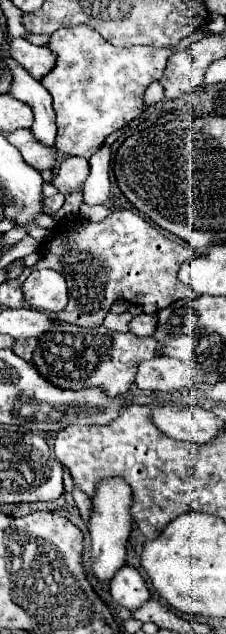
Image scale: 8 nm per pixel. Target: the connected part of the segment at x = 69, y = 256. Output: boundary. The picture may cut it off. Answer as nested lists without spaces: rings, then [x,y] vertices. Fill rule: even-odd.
[[[116,209],[100,223],[74,219],[64,227],[56,227],[54,237],[42,245],[42,257],[34,269],[54,269],[68,281],[70,303],[64,313],[52,314],[53,320],[78,327],[100,327],[118,299],[132,305],[152,303],[160,309],[178,299],[194,299],[194,291],[176,275],[180,265],[192,257],[188,245],[164,237],[144,217],[130,209]]]

